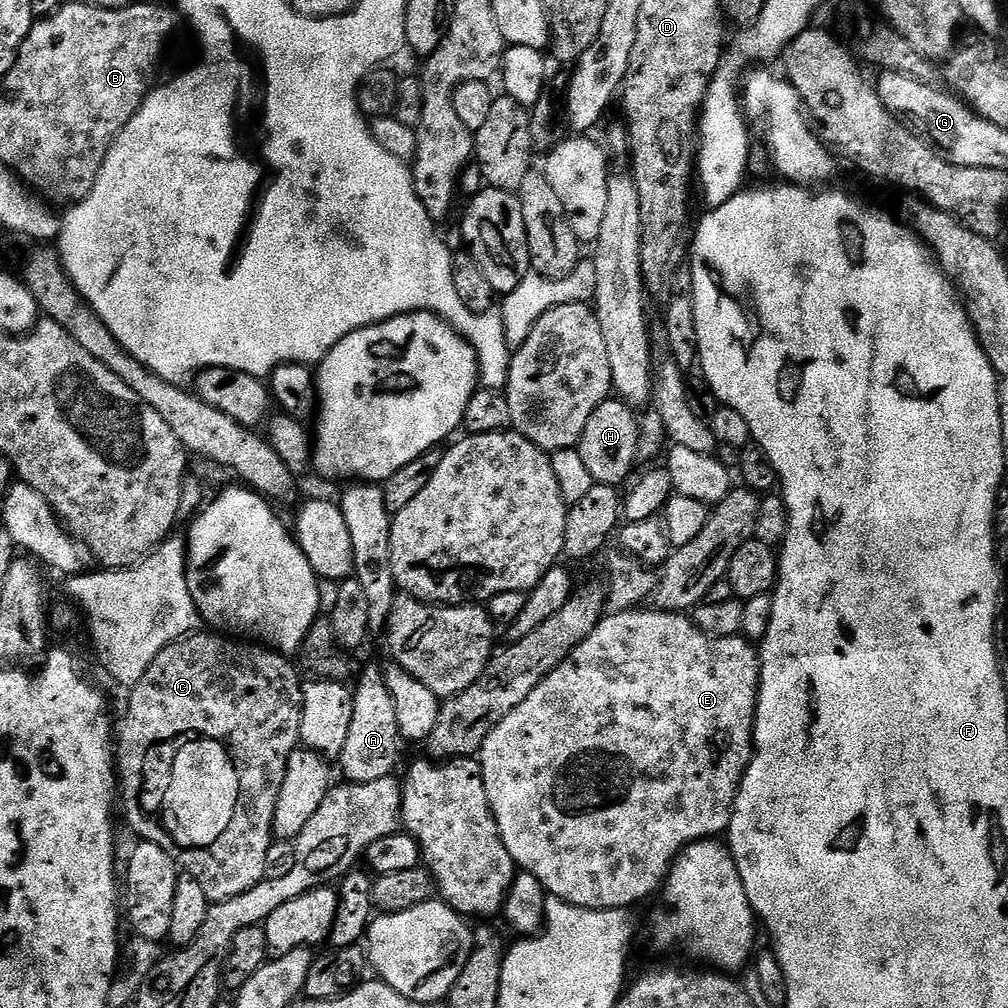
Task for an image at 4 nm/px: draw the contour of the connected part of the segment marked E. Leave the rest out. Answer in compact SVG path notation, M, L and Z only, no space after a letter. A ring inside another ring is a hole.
M652 606L605 615L594 634L575 648L542 683L534 686L522 706L510 710L510 714L490 730L478 753L482 778L486 782L486 798L498 822L498 834L502 834L502 842L506 850L510 850L510 858L517 869L534 874L549 897L599 912L611 908L628 910L633 907L631 904L659 893L672 863L689 844L727 833L740 783L752 760L752 724L756 721L759 693L760 654L757 645L743 635L707 636L695 619Z

